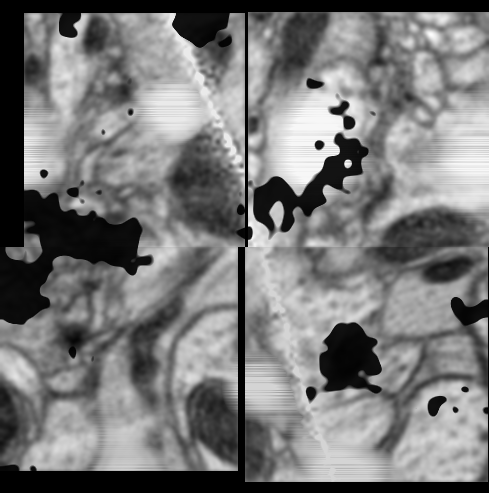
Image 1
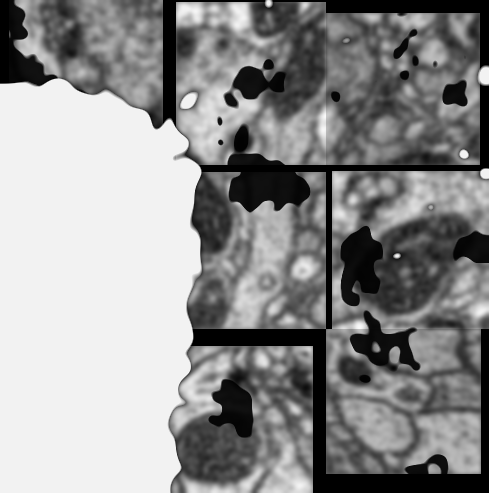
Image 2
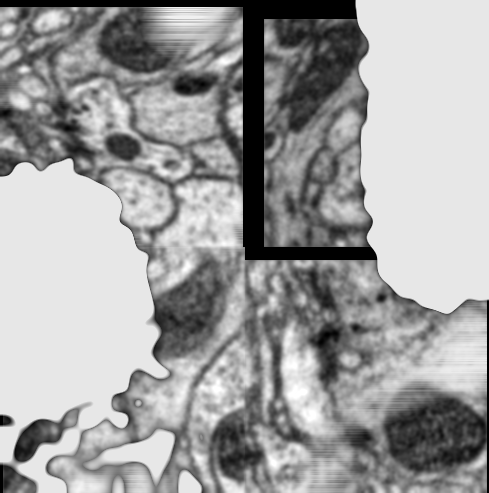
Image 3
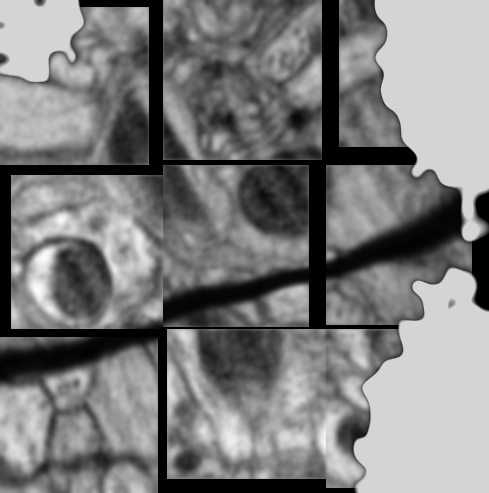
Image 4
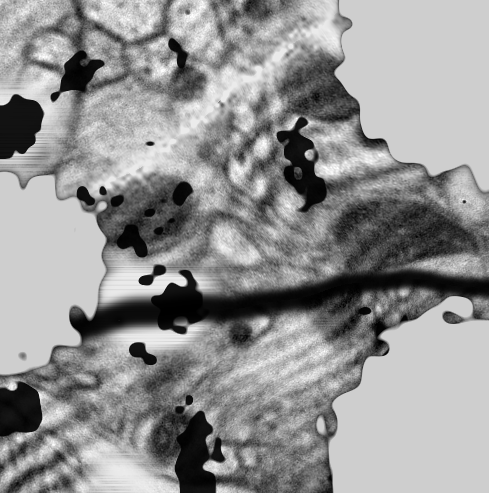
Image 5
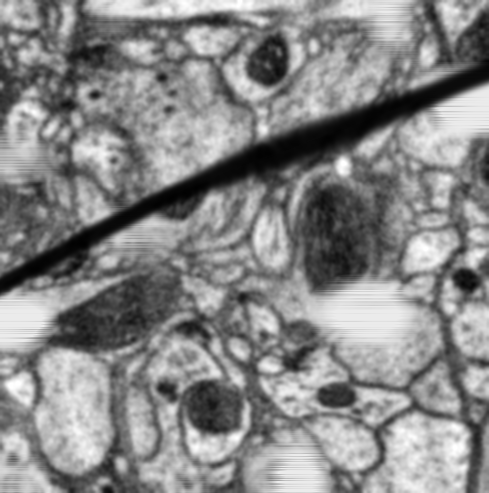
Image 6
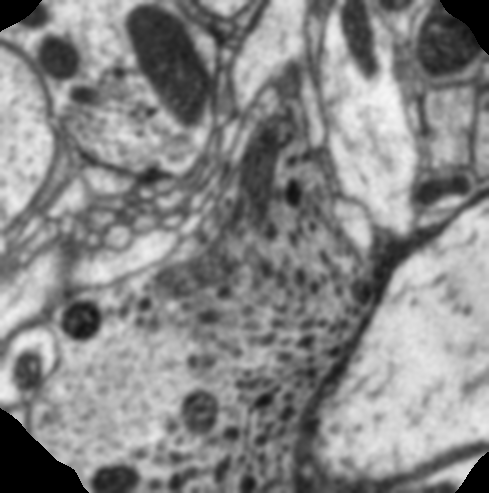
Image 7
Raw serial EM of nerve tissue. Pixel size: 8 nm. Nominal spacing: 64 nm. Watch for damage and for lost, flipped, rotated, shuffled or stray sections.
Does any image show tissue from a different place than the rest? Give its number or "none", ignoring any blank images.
7

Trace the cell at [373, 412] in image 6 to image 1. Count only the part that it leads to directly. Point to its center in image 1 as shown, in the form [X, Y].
[340, 316]

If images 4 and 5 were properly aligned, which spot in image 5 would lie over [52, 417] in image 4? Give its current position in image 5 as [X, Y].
[119, 37]

